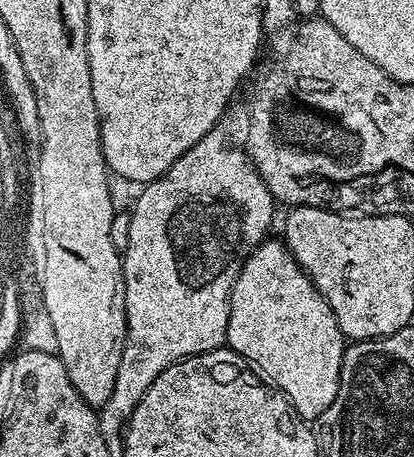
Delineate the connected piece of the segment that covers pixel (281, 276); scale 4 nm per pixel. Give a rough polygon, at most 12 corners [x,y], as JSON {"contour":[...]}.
{"contour":[[281,238],[232,285],[225,346],[321,420],[348,346]]}

